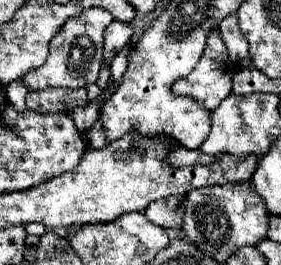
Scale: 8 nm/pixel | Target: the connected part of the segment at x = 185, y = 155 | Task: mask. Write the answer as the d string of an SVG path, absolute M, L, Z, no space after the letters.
M182 145L176 147L176 151L168 157L168 163L172 165L178 165L178 167L184 167L184 165L208 165L212 163L214 159L210 155L204 155L200 149L186 149Z

